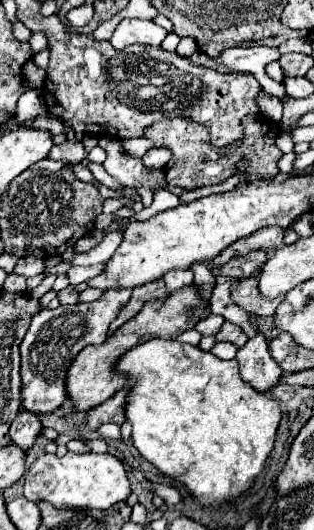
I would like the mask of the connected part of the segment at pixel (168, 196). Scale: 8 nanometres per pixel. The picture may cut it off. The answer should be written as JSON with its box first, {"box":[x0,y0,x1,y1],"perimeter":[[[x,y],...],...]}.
{"box":[112,189,179,231],"perimeter":[[[158,189],[158,191],[154,191],[154,201],[152,201],[152,205],[148,209],[142,209],[140,213],[136,213],[132,217],[126,217],[126,219],[114,217],[112,223],[120,223],[120,231],[124,231],[134,221],[148,221],[150,217],[158,215],[160,211],[166,211],[166,209],[172,209],[172,207],[178,207],[179,205],[178,195],[174,195],[174,193],[166,191],[166,189]]]}

